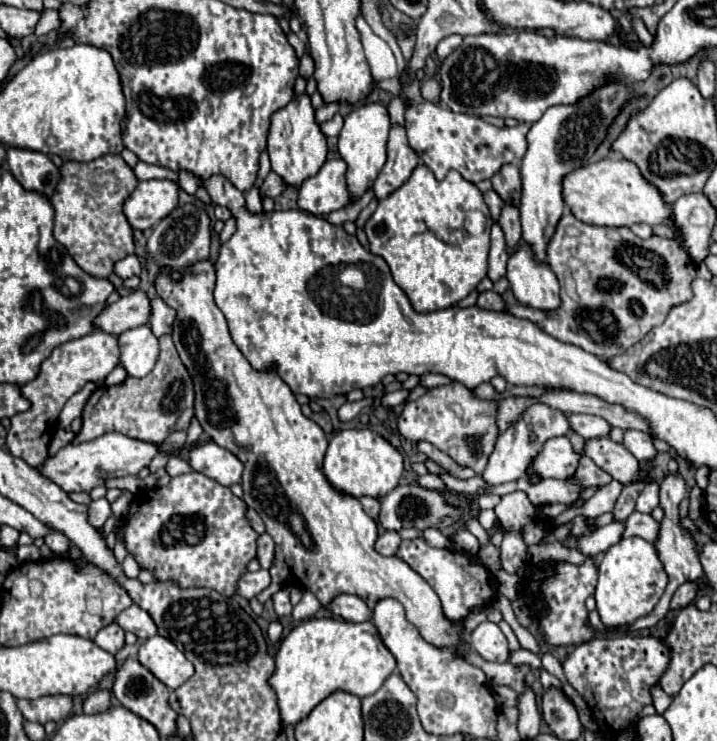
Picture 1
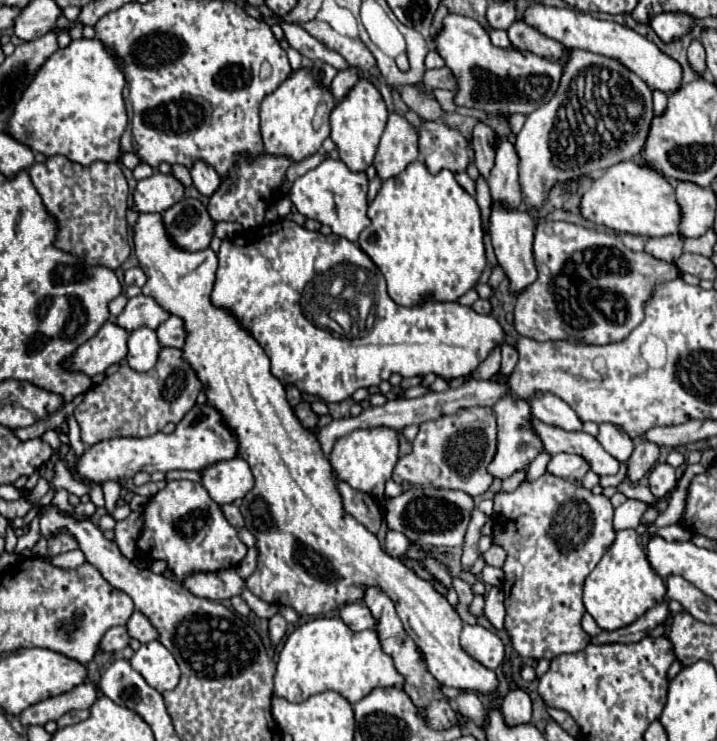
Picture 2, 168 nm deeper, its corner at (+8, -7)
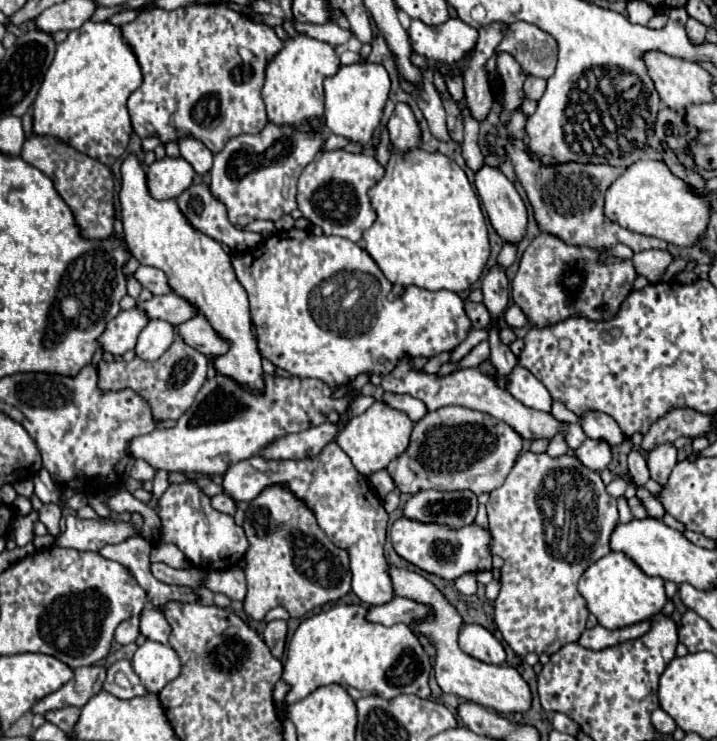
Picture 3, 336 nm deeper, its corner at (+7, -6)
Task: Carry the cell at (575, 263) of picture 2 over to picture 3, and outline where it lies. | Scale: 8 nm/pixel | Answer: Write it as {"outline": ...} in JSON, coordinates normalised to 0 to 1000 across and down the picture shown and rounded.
{"outline":[[[753,314],[728,344],[725,363],[714,379],[714,404],[736,425],[739,436],[753,444],[767,441],[778,436],[781,430],[789,430],[798,425],[815,425],[820,430],[837,433],[837,430],[854,430],[854,425],[859,425],[859,420],[865,417],[865,409],[881,393],[884,377],[887,377],[887,366],[881,360],[881,352],[868,352],[854,347],[840,355],[834,350],[834,339],[828,336],[798,333],[764,314]]]}

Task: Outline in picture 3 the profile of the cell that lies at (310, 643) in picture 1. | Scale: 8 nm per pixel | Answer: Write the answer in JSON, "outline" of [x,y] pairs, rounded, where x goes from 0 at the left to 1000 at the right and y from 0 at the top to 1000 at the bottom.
{"outline":[[[469,814],[418,841],[402,870],[402,889],[393,911],[404,924],[404,935],[399,938],[402,951],[460,922],[477,924],[491,943],[502,943],[508,938],[527,938],[536,943],[583,938],[589,943],[600,943],[597,916],[603,892],[577,852],[563,841],[552,841],[547,846],[519,841],[510,830],[513,822],[508,816]]]}

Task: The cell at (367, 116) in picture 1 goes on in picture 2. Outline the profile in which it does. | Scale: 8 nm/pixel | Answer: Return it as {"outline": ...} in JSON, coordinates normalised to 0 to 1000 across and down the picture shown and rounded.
{"outline":[[[501,108],[462,151],[462,189],[470,197],[473,216],[481,219],[481,224],[490,232],[509,232],[520,221],[520,213],[523,213],[523,205],[529,197],[529,186],[540,167],[540,157],[543,154],[540,154],[531,127],[512,108]]]}

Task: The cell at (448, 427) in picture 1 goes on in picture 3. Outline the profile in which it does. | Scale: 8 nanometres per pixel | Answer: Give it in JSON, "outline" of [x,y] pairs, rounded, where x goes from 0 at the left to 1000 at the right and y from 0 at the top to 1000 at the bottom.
{"outline":[[[614,549],[611,555],[597,557],[591,565],[586,565],[577,574],[575,595],[569,606],[541,628],[541,638],[547,641],[552,660],[566,668],[580,668],[583,663],[591,660],[608,660],[608,663],[653,660],[664,668],[683,665],[692,657],[697,657],[697,652],[703,652],[703,646],[709,644],[717,622],[728,609],[728,598],[731,592],[711,574],[672,555],[661,555],[650,549]]]}

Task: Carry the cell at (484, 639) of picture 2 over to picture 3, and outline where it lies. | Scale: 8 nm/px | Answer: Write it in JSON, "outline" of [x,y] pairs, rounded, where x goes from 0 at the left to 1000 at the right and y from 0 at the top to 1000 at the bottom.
{"outline":[[[656,841],[644,849],[642,876],[647,881],[653,881],[656,887],[675,892],[675,895],[697,897],[706,889],[703,873],[695,868],[695,862],[681,849],[675,849],[672,843],[664,843],[664,841]]]}

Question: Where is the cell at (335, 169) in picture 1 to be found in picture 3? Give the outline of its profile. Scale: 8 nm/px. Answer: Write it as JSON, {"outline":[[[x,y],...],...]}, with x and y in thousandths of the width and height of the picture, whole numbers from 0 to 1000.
{"outline":[[[480,201],[452,204],[435,217],[416,242],[416,282],[435,301],[449,306],[452,317],[471,317],[491,328],[505,325],[505,314],[522,301],[513,255],[536,239],[536,225],[519,206],[485,206]]]}

